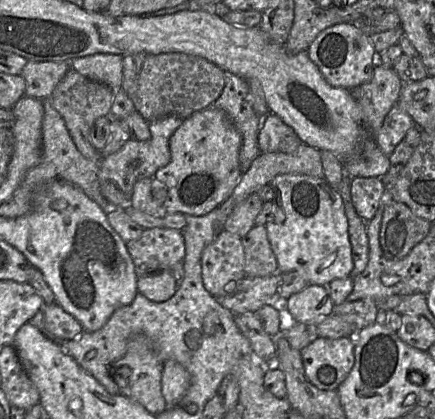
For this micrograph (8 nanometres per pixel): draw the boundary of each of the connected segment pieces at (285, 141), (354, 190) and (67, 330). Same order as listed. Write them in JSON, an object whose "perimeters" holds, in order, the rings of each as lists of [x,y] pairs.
{"perimeters":[[[[271,112],[262,118],[257,140],[260,153],[292,153],[303,143],[290,126]]],[[[377,177],[351,178],[351,200],[358,216],[369,222],[386,198],[386,188]]],[[[44,302],[41,310],[44,313],[47,334],[55,340],[73,340],[84,331],[78,320],[57,303],[45,304]]]]}

